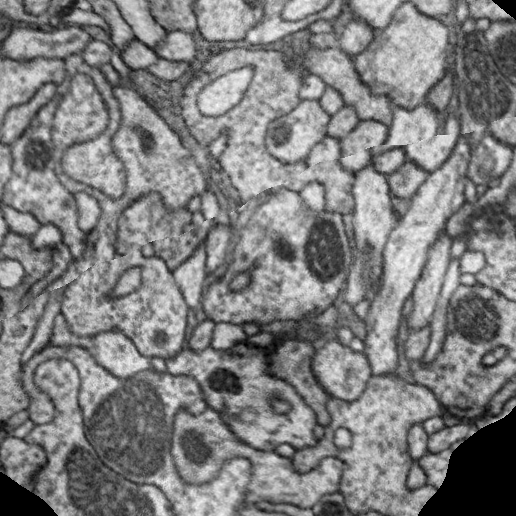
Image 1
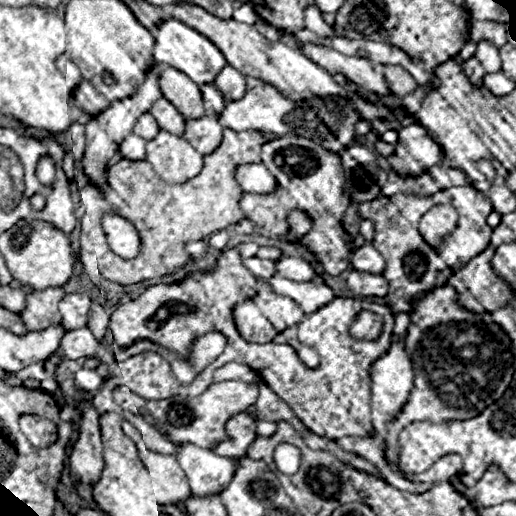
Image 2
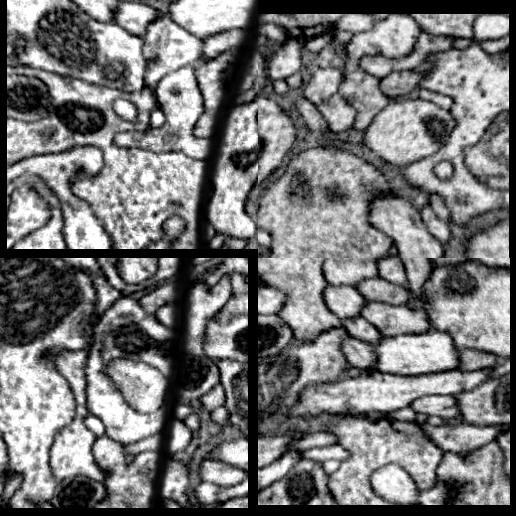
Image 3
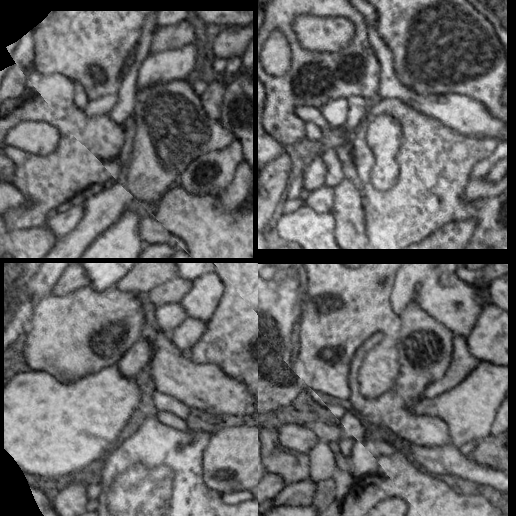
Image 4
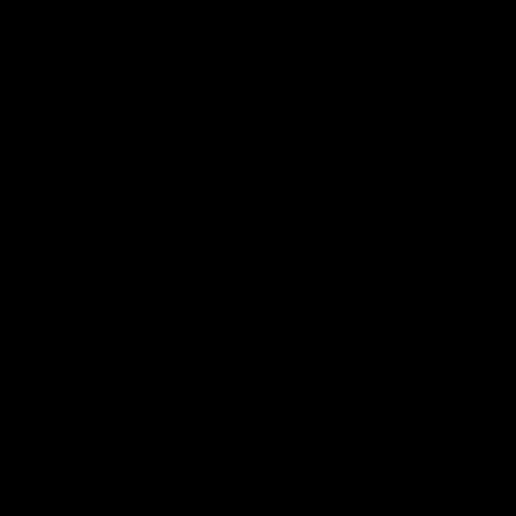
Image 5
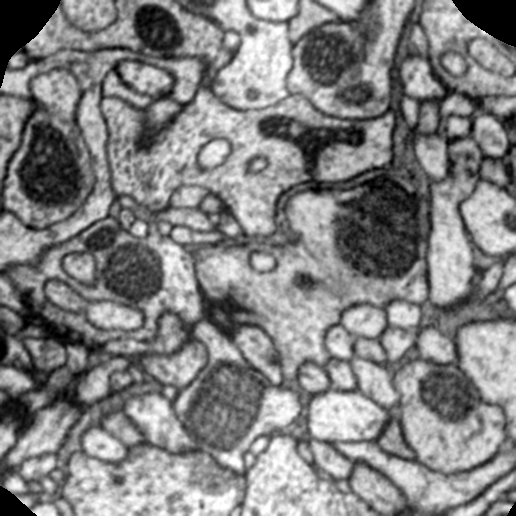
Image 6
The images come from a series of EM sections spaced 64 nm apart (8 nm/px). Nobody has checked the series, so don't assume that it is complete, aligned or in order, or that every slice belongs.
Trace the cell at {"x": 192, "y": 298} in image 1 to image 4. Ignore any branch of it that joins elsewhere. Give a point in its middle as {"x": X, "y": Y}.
{"x": 321, "y": 199}

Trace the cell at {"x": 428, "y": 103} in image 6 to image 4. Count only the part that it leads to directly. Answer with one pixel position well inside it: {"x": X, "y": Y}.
{"x": 329, "y": 432}

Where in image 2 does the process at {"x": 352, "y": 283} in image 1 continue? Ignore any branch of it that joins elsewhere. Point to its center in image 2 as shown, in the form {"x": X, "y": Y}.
{"x": 328, "y": 121}

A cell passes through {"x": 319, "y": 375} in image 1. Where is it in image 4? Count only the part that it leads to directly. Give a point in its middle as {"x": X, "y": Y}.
{"x": 229, "y": 43}

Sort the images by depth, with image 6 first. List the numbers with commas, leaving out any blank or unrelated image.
6, 4, 3, 2, 1

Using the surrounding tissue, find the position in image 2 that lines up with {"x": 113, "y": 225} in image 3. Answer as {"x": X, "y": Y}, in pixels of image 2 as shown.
{"x": 371, "y": 381}

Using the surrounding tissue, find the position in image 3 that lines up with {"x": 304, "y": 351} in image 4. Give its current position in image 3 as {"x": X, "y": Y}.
{"x": 270, "y": 158}

